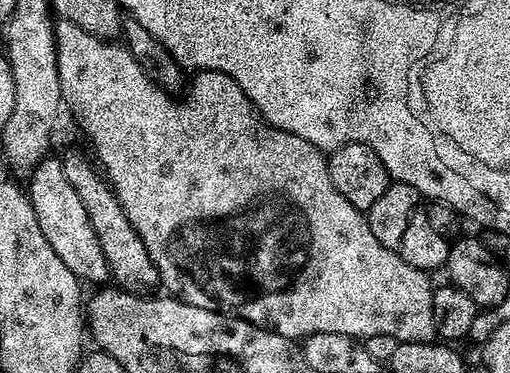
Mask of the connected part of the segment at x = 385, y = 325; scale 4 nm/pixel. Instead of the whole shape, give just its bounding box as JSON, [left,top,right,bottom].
[55,19,436,344]

